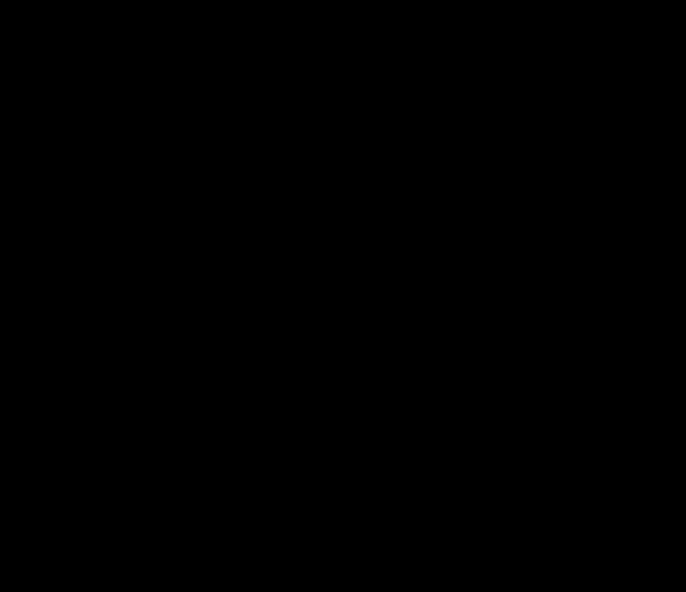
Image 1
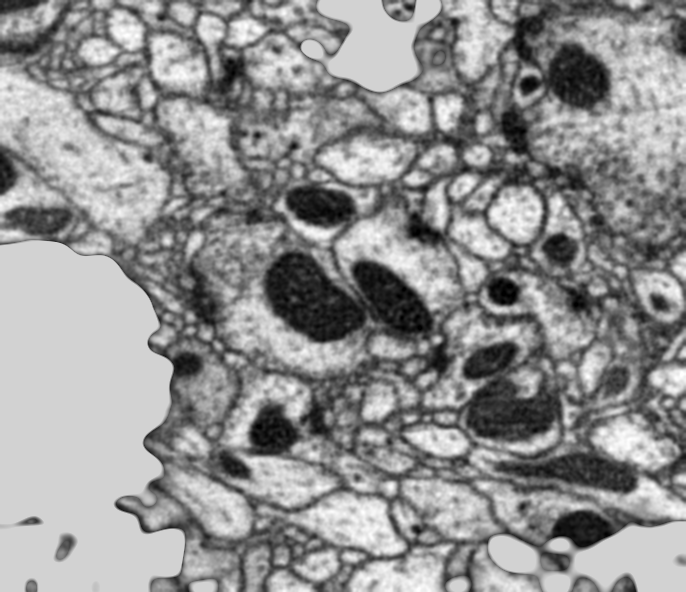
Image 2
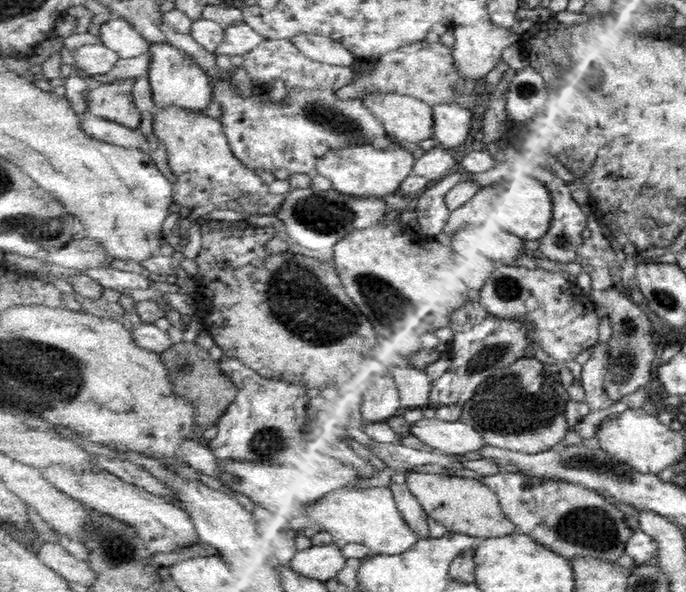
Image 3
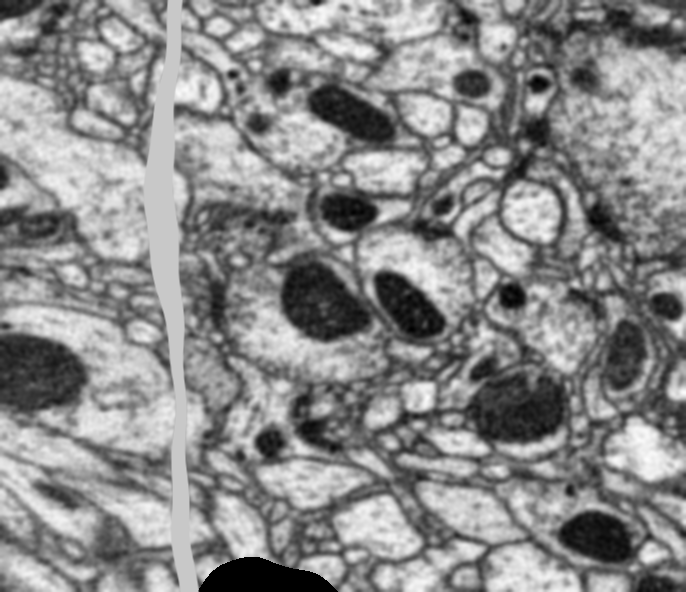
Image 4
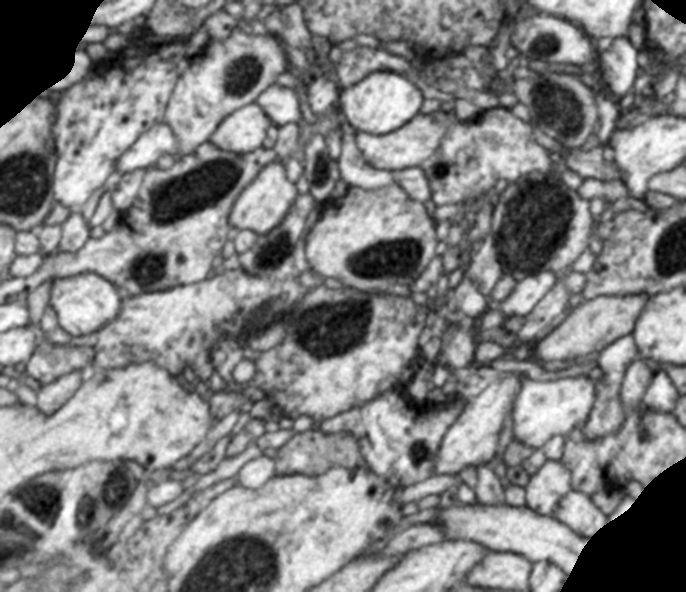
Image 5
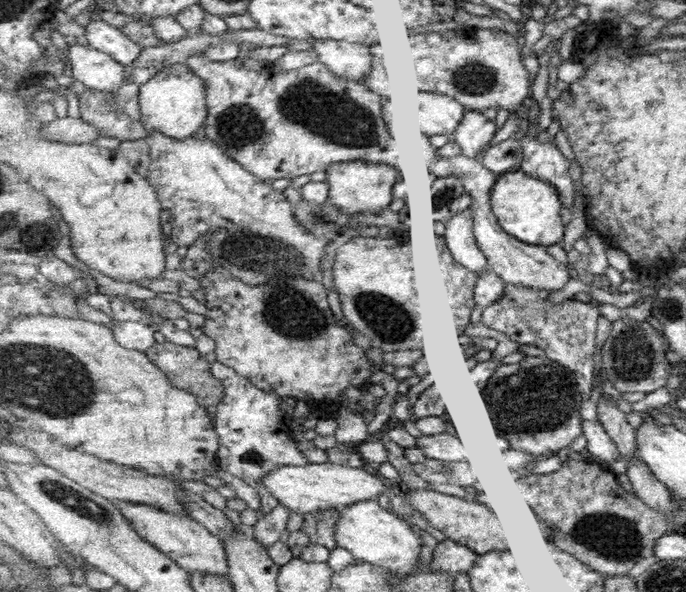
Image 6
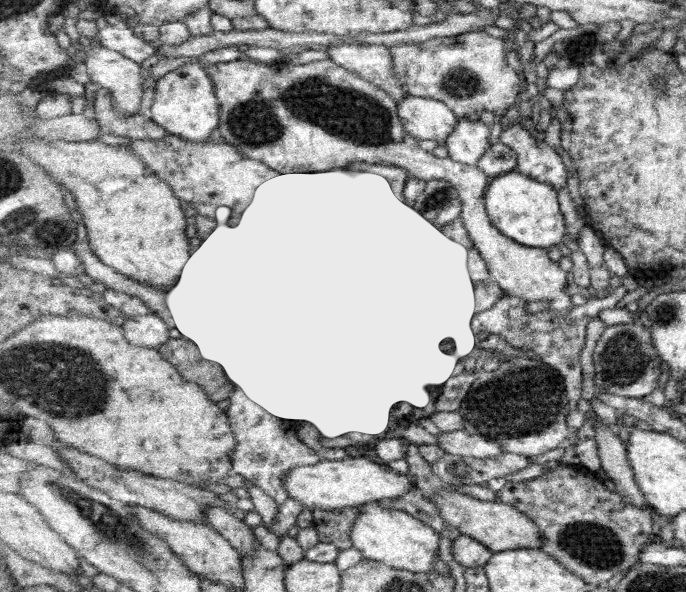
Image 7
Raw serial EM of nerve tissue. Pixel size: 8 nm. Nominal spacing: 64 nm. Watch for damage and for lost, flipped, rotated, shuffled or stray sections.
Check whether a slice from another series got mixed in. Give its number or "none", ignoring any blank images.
none

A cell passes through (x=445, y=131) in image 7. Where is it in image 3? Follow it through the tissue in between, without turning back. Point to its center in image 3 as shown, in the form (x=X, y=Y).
(x=409, y=121)

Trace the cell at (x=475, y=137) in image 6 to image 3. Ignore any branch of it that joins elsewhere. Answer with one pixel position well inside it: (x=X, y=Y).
(x=452, y=125)

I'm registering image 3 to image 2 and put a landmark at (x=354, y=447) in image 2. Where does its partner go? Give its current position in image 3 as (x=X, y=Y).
(x=357, y=441)

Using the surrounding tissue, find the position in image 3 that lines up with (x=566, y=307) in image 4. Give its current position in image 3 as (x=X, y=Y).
(x=564, y=301)

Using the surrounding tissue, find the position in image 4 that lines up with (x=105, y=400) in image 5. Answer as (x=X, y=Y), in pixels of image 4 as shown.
(x=107, y=167)

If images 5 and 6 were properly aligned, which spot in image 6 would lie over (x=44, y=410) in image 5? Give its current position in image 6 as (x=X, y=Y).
(x=58, y=129)

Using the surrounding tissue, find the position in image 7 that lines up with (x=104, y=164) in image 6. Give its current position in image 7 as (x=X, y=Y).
(x=120, y=159)

